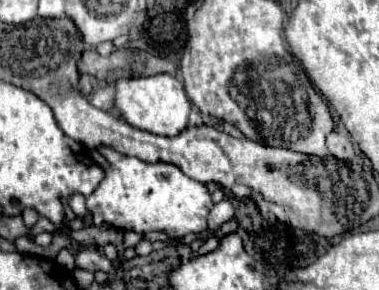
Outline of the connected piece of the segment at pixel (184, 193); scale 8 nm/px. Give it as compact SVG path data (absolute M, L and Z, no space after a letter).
M103 145L97 149L107 161L109 169L99 187L87 197L87 209L93 215L95 225L109 223L121 231L163 231L169 237L197 233L199 239L209 237L207 217L213 207L207 185L187 177L173 163L145 163L137 157L121 155L115 149Z

